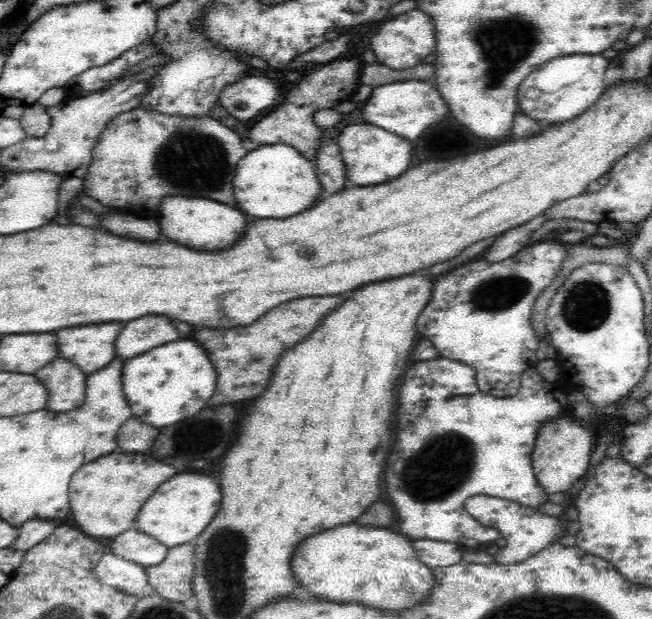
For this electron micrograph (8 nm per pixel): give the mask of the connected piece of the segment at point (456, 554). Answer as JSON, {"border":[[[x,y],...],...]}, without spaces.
{"border":[[[412,540],[412,546],[420,562],[431,569],[458,564],[462,560],[462,549],[454,543],[434,540]]]}

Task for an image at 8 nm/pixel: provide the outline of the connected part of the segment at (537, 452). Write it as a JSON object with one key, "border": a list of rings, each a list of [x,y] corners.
{"border":[[[562,416],[544,422],[542,428],[538,430],[531,460],[534,476],[546,494],[566,493],[566,490],[570,490],[589,469],[597,436],[583,426],[584,423],[578,422],[575,418]]]}

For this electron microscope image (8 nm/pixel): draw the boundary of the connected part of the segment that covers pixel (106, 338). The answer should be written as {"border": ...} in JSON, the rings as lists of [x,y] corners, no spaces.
{"border":[[[120,322],[90,324],[58,330],[60,352],[66,360],[78,365],[84,373],[91,375],[114,360],[118,334],[122,333]]]}

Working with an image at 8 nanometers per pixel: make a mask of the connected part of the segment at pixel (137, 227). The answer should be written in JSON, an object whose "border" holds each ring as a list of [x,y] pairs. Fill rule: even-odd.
{"border":[[[104,214],[102,226],[108,228],[116,236],[138,240],[138,242],[156,242],[160,238],[160,226],[154,220],[140,220],[140,218],[132,218],[132,216]]]}

